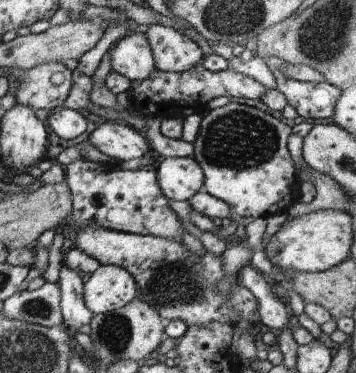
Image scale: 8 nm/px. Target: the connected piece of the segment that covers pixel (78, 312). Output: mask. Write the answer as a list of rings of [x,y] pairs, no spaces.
[[[67,266],[60,269],[58,286],[61,292],[60,308],[62,311],[63,327],[71,336],[79,331],[81,325],[90,323],[94,313],[84,302],[84,283],[79,272]]]

